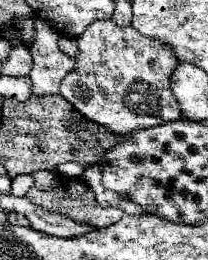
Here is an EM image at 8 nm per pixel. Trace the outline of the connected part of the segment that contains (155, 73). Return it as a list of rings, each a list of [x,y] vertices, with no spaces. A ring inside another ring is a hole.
[[[111,20],[93,22],[77,42],[77,70],[63,78],[59,92],[79,114],[113,134],[127,134],[179,120],[181,108],[169,88],[171,70],[175,68],[171,46],[139,34],[133,26],[121,28]]]

